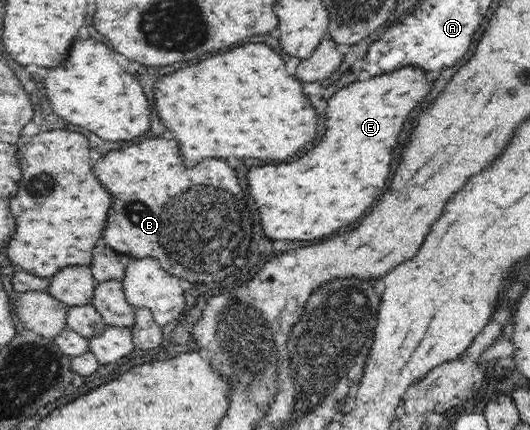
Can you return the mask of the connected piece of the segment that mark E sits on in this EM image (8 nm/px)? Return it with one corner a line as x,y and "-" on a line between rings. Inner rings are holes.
406,66
396,71
367,77
340,89
330,101
326,111
326,131
320,145
308,151
294,163
252,167
248,171
248,189
258,205
258,213
264,225
264,235
270,239
288,241
312,241
332,235
340,227
354,223
372,203
386,191
386,183
392,175
394,149
398,147
400,133
408,127
410,115
430,95
432,79
422,68

